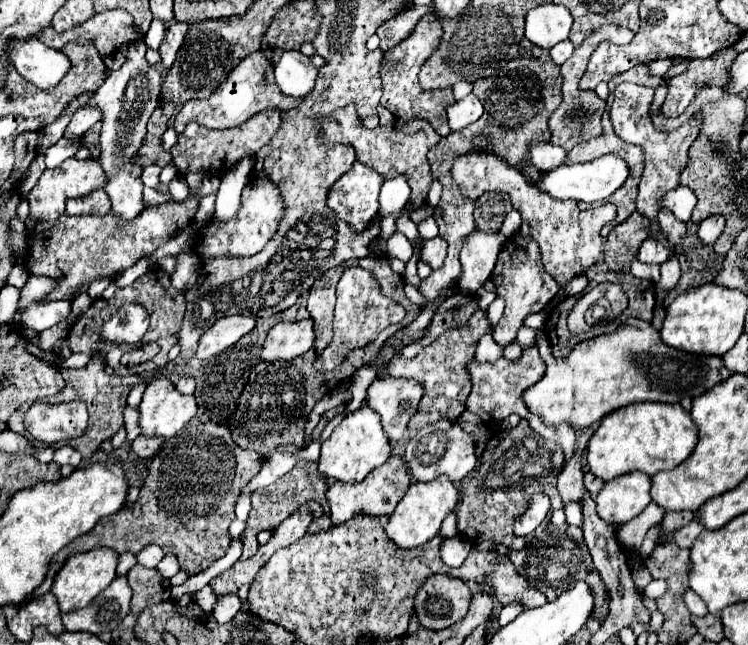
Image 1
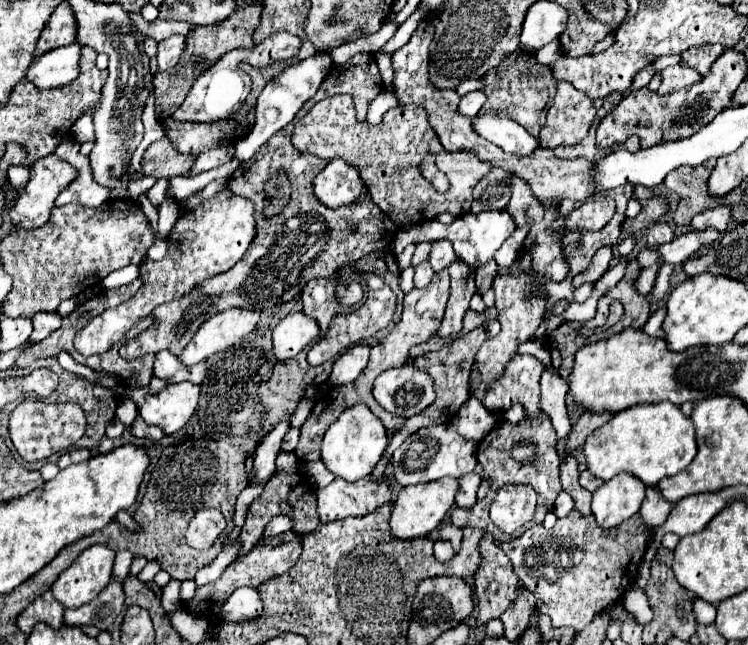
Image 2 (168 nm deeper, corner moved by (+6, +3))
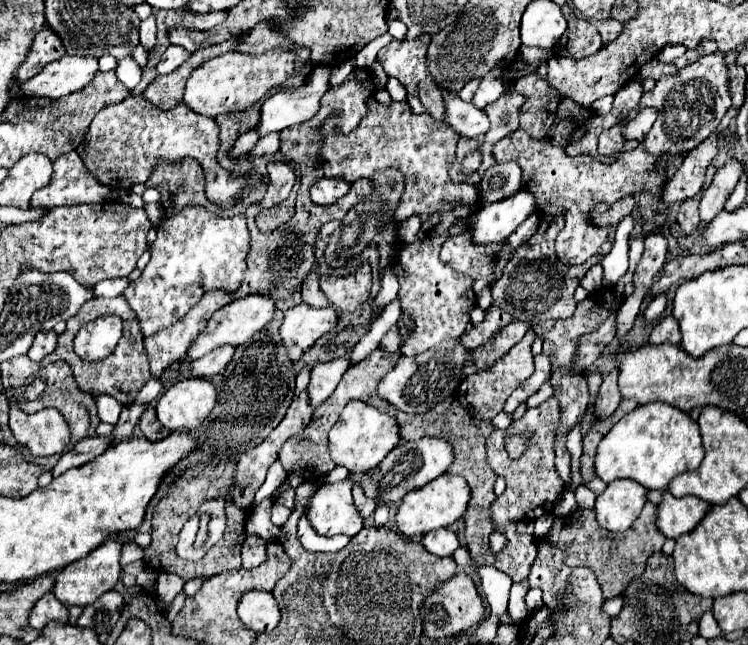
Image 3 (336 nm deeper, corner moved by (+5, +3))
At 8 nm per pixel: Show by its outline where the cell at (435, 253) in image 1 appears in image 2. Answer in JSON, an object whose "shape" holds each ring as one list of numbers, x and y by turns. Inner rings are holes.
{"shape":[[438,240,438,242,432,244,428,262,432,264,432,270,434,270,434,272,444,270,446,266,450,266,450,264,456,262,456,260,458,260,458,258,456,258,456,254,454,254,454,250,452,250,452,242,448,242,448,240]]}

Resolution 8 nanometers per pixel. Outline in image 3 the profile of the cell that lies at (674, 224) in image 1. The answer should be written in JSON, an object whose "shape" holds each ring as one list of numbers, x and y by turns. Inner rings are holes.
{"shape":[[653,232,645,236,645,252,643,258,633,274,635,292,639,296,645,296,649,292,649,286,653,284,653,278,663,268,667,258,667,238,661,232]]}

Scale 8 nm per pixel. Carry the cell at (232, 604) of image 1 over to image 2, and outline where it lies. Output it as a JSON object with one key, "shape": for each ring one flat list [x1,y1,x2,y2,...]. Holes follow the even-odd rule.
{"shape":[[238,588,222,606,222,622,256,620,262,614,262,600,256,588]]}

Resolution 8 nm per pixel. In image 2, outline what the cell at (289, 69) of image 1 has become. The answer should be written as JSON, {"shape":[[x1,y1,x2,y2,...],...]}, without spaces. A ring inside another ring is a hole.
{"shape":[[316,54,312,58,306,58,304,62,296,64,296,66,288,66,282,70,280,76,276,76,272,82,266,84,266,88,260,92,258,96,258,104,256,104,256,120,254,120,254,126,250,128,250,132,244,136,244,138,238,138,236,140,236,158,238,160,250,160,256,150,272,136,276,134,278,130,282,130,284,126,288,126,298,110,316,94,320,82,324,82,324,78,328,76,330,68,332,68,332,58,330,54]]}

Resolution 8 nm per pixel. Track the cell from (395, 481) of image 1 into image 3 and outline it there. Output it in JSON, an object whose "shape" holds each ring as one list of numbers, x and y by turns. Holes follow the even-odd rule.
{"shape":[[351,478,337,484,319,486,309,504,309,520,319,534,355,536,363,528,363,518,357,512,351,488]]}

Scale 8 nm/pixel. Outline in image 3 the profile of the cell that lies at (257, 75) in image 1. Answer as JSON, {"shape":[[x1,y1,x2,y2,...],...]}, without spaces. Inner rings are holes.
{"shape":[[273,48,259,56,225,52,217,58,207,60,197,70,193,70,193,74,185,86,183,102,193,112,211,116,211,118,245,110,249,106,253,106,257,100,261,100,265,94,269,94,271,90,283,86,283,82,291,76,293,64,295,64,295,52,287,50,287,48]]}

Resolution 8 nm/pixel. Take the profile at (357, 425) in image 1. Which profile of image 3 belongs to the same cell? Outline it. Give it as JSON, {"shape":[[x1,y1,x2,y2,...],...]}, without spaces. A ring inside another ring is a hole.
{"shape":[[351,400,341,412,337,424,329,432,331,458,337,466,347,468,349,472,373,470,397,444,399,444,397,420,361,400]]}

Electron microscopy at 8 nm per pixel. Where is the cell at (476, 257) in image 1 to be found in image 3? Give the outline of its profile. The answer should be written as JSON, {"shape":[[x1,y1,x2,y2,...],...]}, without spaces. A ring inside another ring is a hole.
{"shape":[[525,190,489,206,481,206,469,216,473,244,503,242,535,210,533,196]]}

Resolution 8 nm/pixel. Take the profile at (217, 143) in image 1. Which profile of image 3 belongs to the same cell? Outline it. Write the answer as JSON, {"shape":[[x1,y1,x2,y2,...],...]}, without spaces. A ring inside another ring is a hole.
{"shape":[[127,96,123,102,103,108,91,122,89,132,83,144,77,148,79,156,85,160,89,170,101,178,101,182,115,186,111,180,133,180,146,182,151,168,159,160,181,160,185,156,197,158,207,176,207,196,211,202,229,208,235,204,237,194,241,194,249,186,260,186,261,175,252,169,246,174,233,174,222,168,216,159,219,148,219,126,213,118,199,116,189,110,183,102,169,112,159,112,149,100,143,96]]}

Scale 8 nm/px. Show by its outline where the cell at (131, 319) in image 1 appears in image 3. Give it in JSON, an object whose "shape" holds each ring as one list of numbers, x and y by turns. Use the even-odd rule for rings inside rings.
{"shape":[[187,206,177,216,165,218,157,228,153,254,143,274,129,284,123,296,135,310,143,336,171,326,193,308,207,290,235,290,243,282,249,230,245,216,217,216,203,206]]}

